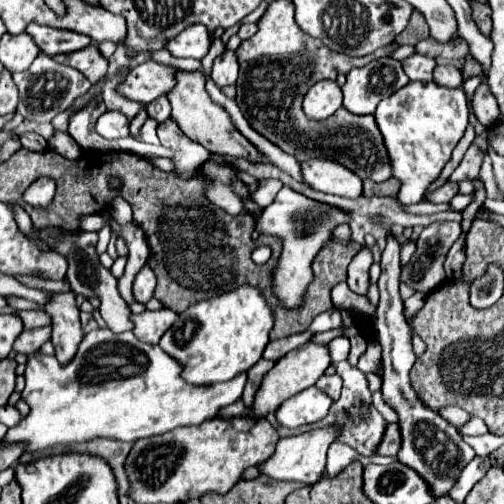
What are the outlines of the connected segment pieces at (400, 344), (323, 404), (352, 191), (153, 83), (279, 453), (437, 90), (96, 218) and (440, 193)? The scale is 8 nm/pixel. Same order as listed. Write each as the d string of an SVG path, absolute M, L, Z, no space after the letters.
M387 237L387 247L381 255L381 277L379 277L379 291L381 299L377 305L377 321L373 325L373 333L377 343L383 347L383 399L397 411L399 415L399 429L401 429L401 449L397 453L397 459L411 467L413 471L419 471L423 479L427 479L427 487L431 487L435 499L439 495L447 495L451 487L457 483L463 467L475 457L475 451L463 441L457 427L447 423L443 417L439 417L435 411L431 411L413 391L409 383L409 371L415 363L415 353L411 347L411 333L409 325L403 317L403 299L399 295L399 249L401 245Z
M313 385L305 391L289 397L285 403L281 403L279 409L275 411L275 415L283 427L293 429L293 427L301 427L301 425L323 419L329 411L331 403L333 403L333 399Z
M309 159L301 165L303 179L317 191L357 199L363 193L361 179L347 167L329 159Z
M147 59L127 75L127 79L119 85L119 93L147 105L175 87L175 73L175 67Z
M335 425L333 427L321 427L321 429L313 429L301 435L291 435L291 437L283 437L277 443L275 455L261 463L259 469L261 473L279 479L279 481L301 481L301 483L317 483L323 473L325 473L325 465L327 465L327 449L333 441L337 441L339 435L335 435Z
M409 81L405 87L379 103L375 119L391 157L393 177L401 181L399 201L403 205L419 203L425 189L439 177L445 163L451 159L455 145L469 125L469 107L463 89L439 87L433 81Z
M85 215L83 219L79 219L79 229L83 229L83 231L99 233L105 225L107 225L107 221L101 215Z
M447 181L443 187L429 193L429 201L431 203L449 203L457 193L459 193L459 185L453 181Z

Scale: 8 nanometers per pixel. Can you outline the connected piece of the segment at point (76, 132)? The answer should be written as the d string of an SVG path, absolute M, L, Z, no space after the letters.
M95 95L95 99L91 99L75 115L71 115L67 133L79 143L79 147L83 147L83 151L113 151L113 149L129 151L129 147L133 151L135 147L131 145L131 141L107 141L95 131L95 121L103 113L105 113L105 103L101 95Z

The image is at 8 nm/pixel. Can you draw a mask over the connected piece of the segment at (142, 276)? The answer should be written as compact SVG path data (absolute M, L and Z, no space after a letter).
M145 265L135 281L133 281L133 297L137 303L147 303L151 297L153 297L153 291L155 291L155 285L157 285L157 279L155 279L155 273L149 265Z

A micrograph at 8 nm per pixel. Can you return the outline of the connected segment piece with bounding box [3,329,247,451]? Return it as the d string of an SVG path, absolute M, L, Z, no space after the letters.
M95 329L83 337L79 357L69 365L61 367L55 357L41 351L29 353L25 367L25 389L21 393L23 401L31 407L31 413L21 419L21 423L7 431L3 443L25 441L27 451L43 451L51 445L63 443L83 443L95 437L111 437L119 441L137 441L143 437L153 437L167 433L183 425L201 425L207 419L217 417L219 409L241 399L243 387L247 383L247 371L237 375L227 383L213 383L211 387L191 385L181 377L183 365L171 359L159 345L141 343L131 331L113 333L109 329Z

